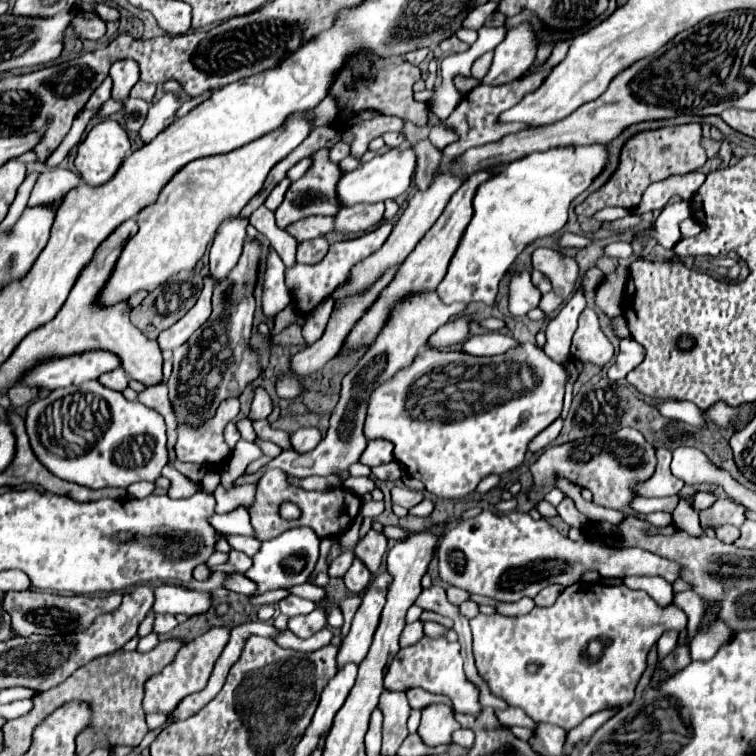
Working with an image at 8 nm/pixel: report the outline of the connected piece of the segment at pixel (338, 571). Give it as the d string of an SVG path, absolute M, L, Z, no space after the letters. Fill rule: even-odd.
M346 550L346 552L342 552L332 564L330 564L330 570L328 570L328 574L332 576L332 578L338 578L338 576L344 576L346 574L346 570L352 566L352 560L354 560L354 552L352 550Z

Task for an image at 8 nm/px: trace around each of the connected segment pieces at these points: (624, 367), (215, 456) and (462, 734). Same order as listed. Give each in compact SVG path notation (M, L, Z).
M631 336L624 338L620 342L620 352L614 360L614 364L608 368L608 378L612 382L618 382L618 380L624 380L628 372L632 372L632 368L636 368L642 358L645 356L645 350L634 340Z
M238 398L224 400L216 414L202 422L198 428L178 426L178 440L176 440L176 458L180 462L192 464L206 464L208 468L220 470L222 464L230 458L230 448L224 442L222 430L228 422L236 418L240 412Z
M464 728L456 730L452 734L452 742L462 746L462 748L472 748L472 744L474 744L474 732L472 730L464 730Z

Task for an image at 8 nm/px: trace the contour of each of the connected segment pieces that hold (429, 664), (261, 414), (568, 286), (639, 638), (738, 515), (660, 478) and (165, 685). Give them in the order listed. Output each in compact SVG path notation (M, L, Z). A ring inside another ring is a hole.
M424 636L416 644L398 650L398 654L394 656L394 660L388 666L388 672L384 676L384 690L408 692L410 688L424 688L432 694L448 696L450 702L452 702L452 708L456 712L478 714L480 708L482 708L480 700L478 700L476 686L466 680L466 674L464 674L464 668L462 668L460 644L448 642L446 636L438 636L438 638Z
M258 388L254 402L250 406L250 420L266 420L270 412L272 412L272 400L268 398L264 388Z
M536 248L532 252L532 268L550 276L552 290L542 296L538 308L546 314L556 310L560 302L572 292L578 280L578 266L572 256L564 256L554 248Z
M576 582L558 596L548 608L534 608L520 618L508 618L500 614L478 614L470 620L474 660L480 676L488 682L494 696L504 698L510 706L522 708L536 724L548 722L564 730L576 728L584 718L606 710L622 708L634 700L636 684L646 668L646 654L652 644L658 642L664 630L684 630L686 614L674 604L660 608L646 592L630 590L622 586L602 586L598 582ZM590 640L604 644L604 652L598 662L588 662L582 654Z
M718 498L718 502L700 512L700 524L716 528L720 524L734 524L734 526L742 526L746 520L746 508L740 502L734 502L732 498Z
M656 448L656 472L642 484L636 484L634 492L644 498L660 498L660 496L674 496L684 488L684 482L670 472L672 452L668 448Z
M216 626L210 628L206 634L198 636L196 640L184 644L176 658L154 678L150 678L145 684L145 695L143 699L143 710L145 714L150 712L172 712L178 702L188 696L188 684L192 684L192 692L202 690L210 678L210 672L214 668L214 662L220 658L220 652L224 650L224 646L228 644L230 638L230 628L226 626Z

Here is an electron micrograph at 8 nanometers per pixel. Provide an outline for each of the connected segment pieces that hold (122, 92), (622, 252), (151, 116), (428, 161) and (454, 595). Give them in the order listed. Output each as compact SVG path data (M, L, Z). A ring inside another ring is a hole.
M118 60L110 68L110 76L114 80L112 98L124 100L124 98L128 98L128 92L132 90L132 86L140 80L140 70L134 60Z
M612 242L612 244L606 246L606 254L616 256L620 260L626 260L626 258L632 256L632 246L626 244L626 242Z
M166 92L158 102L154 102L150 106L150 112L146 116L144 126L140 128L140 136L144 142L154 140L164 128L168 128L174 118L176 118L176 110L180 108L180 100L174 92Z
M420 140L420 142L412 144L412 150L414 150L416 158L418 158L418 168L416 168L416 178L414 178L414 182L416 182L416 186L418 186L420 190L424 190L424 188L428 188L428 184L430 184L430 180L432 180L432 176L434 176L434 170L436 170L438 164L440 164L442 152L436 150L436 148L430 144L430 140Z
M448 586L448 588L446 588L446 594L448 594L448 600L450 600L454 606L460 606L460 604L464 604L466 600L470 600L470 594L464 592L464 590L460 590L460 588Z

